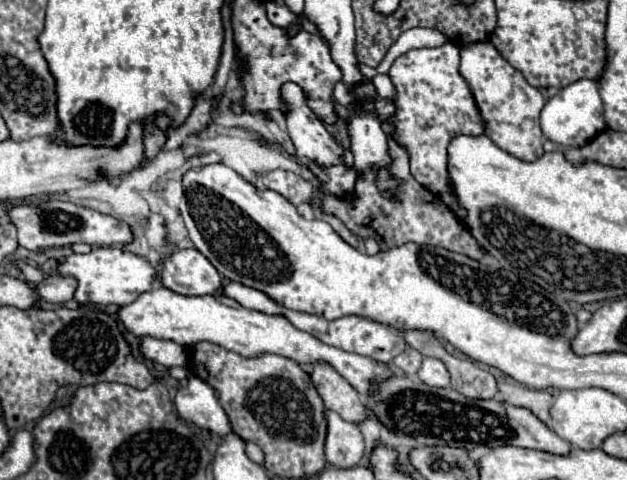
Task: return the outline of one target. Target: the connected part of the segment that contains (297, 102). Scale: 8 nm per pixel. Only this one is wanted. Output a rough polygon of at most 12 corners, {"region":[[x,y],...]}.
{"region":[[282,86],[298,156],[320,168],[344,150],[314,118],[300,86]]}

